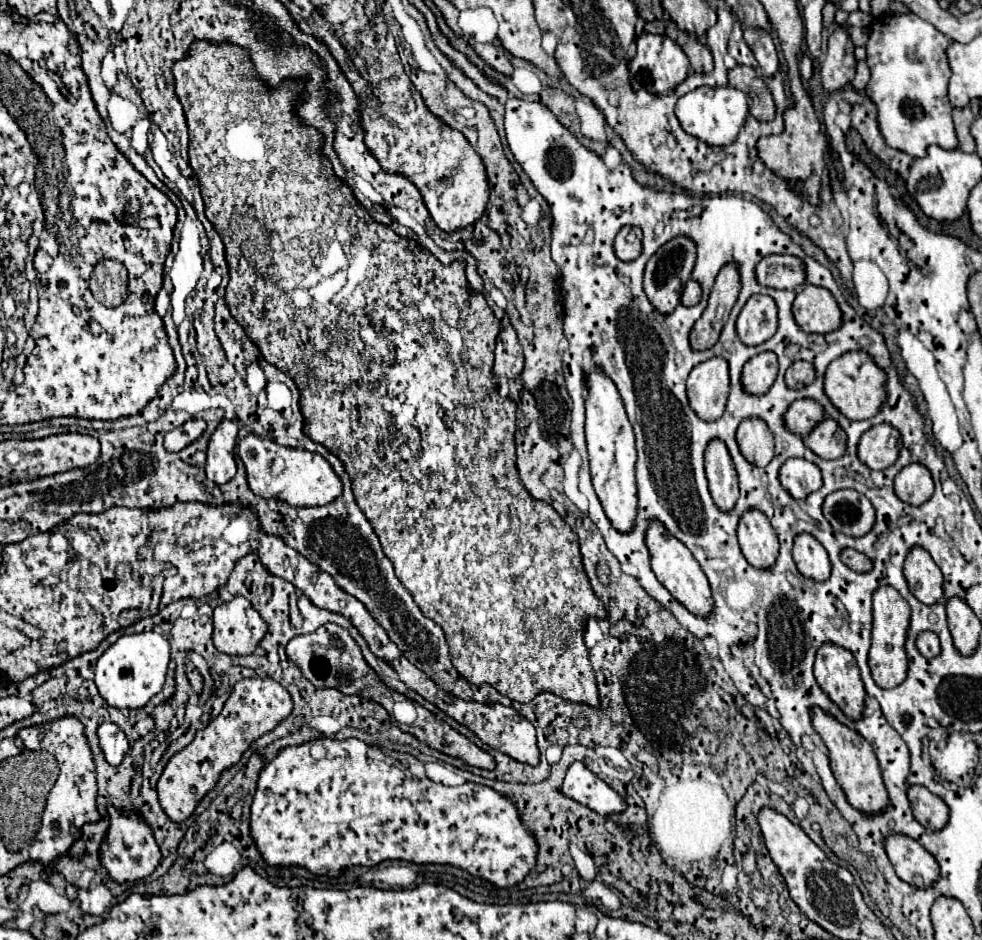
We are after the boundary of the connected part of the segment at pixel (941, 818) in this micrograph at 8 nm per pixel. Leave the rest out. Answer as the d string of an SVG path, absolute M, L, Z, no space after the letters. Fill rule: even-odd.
M911 786L907 796L913 808L913 816L921 826L929 830L945 828L949 820L949 808L939 796L931 794L925 786Z

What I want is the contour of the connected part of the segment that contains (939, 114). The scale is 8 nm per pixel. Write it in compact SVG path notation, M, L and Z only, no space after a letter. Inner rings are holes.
M913 12L883 14L873 20L865 44L867 66L871 70L865 92L877 106L877 124L887 146L913 158L923 158L931 144L945 150L957 148L951 104L947 98L947 84L951 78L947 62L949 46L951 40L947 36Z

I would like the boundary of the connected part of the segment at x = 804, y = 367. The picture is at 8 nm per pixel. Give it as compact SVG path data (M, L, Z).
M793 362L785 372L785 384L791 390L801 390L815 380L815 368L809 362Z

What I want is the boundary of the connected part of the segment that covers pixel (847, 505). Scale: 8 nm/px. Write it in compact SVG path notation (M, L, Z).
M835 490L823 502L823 516L833 530L847 536L863 536L875 524L875 510L867 496L855 490Z

